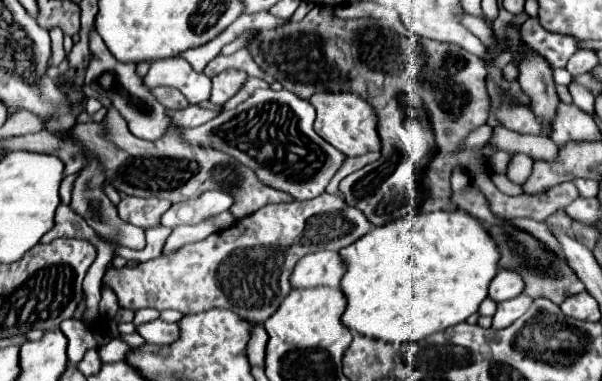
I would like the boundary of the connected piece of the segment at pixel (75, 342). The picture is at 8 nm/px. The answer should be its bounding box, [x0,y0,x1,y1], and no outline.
[60,319,98,363]

